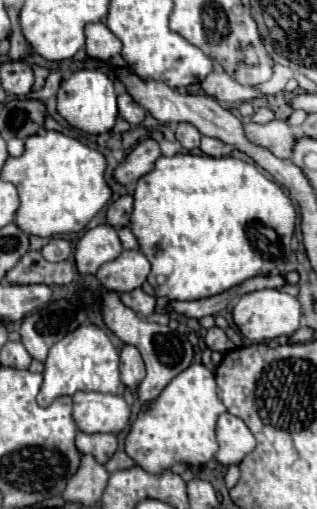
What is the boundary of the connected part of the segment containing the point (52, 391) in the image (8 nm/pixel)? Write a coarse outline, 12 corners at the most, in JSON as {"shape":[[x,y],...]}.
{"shape":[[96,325],[58,341],[36,401],[122,395],[120,357]]}

